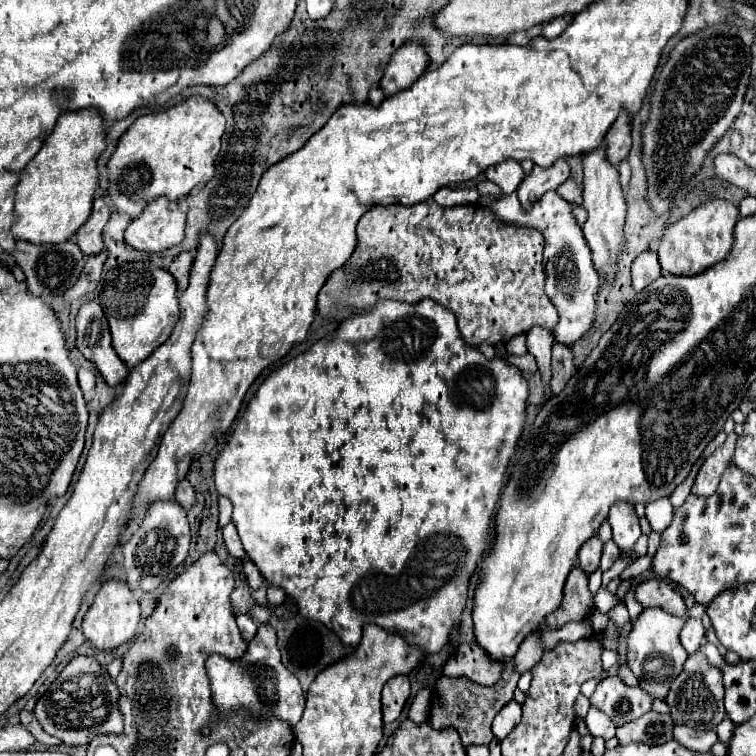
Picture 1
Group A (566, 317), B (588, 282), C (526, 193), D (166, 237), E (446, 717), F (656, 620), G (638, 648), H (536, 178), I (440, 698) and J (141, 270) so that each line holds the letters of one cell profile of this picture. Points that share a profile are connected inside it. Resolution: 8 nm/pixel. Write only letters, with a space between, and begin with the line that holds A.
A B
C H
D
E I
F G
J

